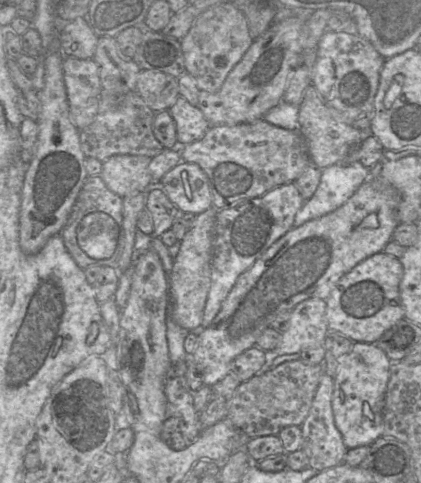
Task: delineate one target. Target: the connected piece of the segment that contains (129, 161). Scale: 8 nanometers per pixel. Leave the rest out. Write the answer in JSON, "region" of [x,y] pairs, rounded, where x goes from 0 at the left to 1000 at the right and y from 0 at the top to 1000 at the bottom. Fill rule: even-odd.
{"region":[[[268,321],[245,335],[238,364],[290,410],[330,398],[349,402],[363,377],[354,354],[359,329],[337,321]]]}

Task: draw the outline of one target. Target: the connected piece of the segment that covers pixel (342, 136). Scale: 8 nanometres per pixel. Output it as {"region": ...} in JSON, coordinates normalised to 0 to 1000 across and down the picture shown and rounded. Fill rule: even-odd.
{"region":[[[741,174],[724,186],[710,217],[708,251],[708,271],[729,294],[739,335],[760,350],[817,337],[829,315],[838,306],[853,304],[862,288],[876,277],[876,271],[857,271],[812,253],[810,236],[767,209]]]}

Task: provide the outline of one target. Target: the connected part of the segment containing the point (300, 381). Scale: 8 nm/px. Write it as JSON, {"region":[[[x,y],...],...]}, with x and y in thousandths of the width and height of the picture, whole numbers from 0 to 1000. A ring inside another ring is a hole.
{"region":[[[715,743],[679,747],[653,762],[629,762],[561,803],[544,832],[537,865],[589,907],[660,901],[665,890],[691,880],[713,884],[734,855],[767,772],[767,754],[732,756]]]}

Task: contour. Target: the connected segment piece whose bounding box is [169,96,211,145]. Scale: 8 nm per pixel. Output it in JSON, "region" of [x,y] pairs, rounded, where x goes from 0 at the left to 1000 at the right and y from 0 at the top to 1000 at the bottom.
{"region":[[[435,199],[423,201],[401,232],[418,257],[420,292],[435,300],[482,286],[501,263],[480,230]]]}

